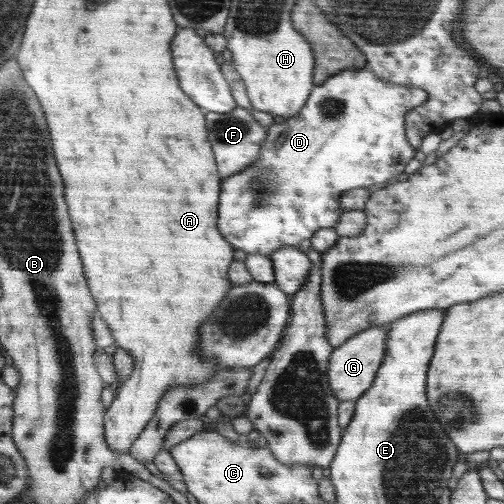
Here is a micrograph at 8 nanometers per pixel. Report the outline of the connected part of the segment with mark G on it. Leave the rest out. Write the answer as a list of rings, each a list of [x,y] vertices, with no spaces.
[[[394,321],[368,327],[351,336],[346,343],[334,348],[328,370],[329,384],[336,399],[358,400],[376,380],[384,356],[387,354],[387,335]]]

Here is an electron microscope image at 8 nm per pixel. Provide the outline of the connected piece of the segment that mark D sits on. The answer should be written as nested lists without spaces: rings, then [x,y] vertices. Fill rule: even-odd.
[[[366,66],[358,70],[344,70],[339,74],[331,76],[330,79],[324,80],[324,83],[315,86],[308,100],[308,108],[300,112],[300,116],[288,118],[281,123],[274,123],[268,127],[266,141],[262,143],[260,151],[260,160],[248,168],[238,171],[234,176],[224,178],[224,192],[220,192],[220,232],[232,240],[232,246],[236,250],[242,250],[246,254],[260,254],[262,256],[271,256],[275,251],[283,247],[300,248],[301,252],[309,252],[311,240],[316,236],[320,228],[333,228],[339,223],[343,216],[343,208],[340,208],[340,198],[344,192],[352,191],[359,188],[366,188],[372,184],[380,182],[395,181],[398,176],[404,176],[408,172],[408,164],[416,160],[416,148],[412,148],[411,142],[407,138],[407,130],[404,128],[406,116],[414,107],[420,106],[427,99],[427,92],[418,87],[400,86],[400,84],[390,84],[380,78],[376,78],[373,70]]]

